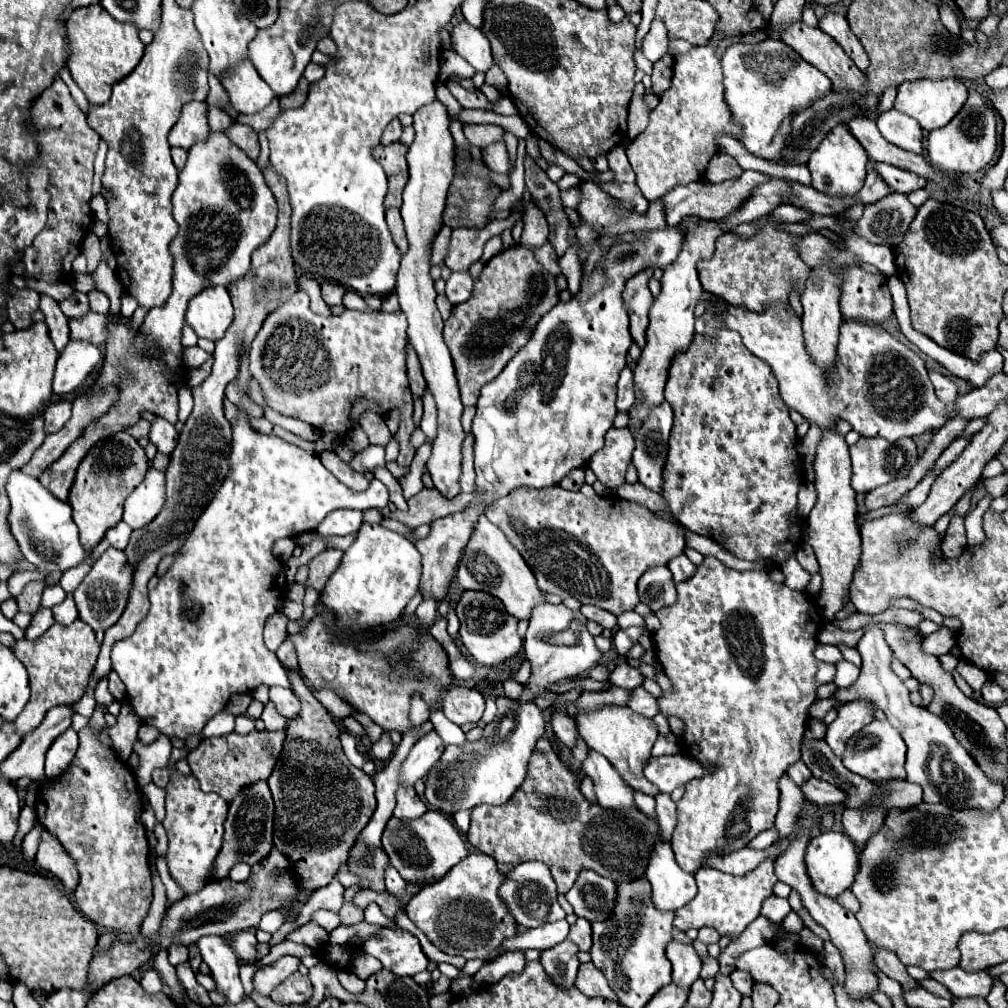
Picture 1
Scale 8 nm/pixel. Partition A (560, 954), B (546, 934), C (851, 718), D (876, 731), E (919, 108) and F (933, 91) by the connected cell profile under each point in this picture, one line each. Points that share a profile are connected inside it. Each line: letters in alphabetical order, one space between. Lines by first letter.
A
B
C
D
E F

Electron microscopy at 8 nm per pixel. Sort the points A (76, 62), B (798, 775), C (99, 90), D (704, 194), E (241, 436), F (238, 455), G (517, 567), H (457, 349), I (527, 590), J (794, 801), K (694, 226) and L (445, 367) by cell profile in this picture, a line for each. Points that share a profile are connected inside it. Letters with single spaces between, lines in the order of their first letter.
A C
B
D
E F
G I
H
J
K
L

